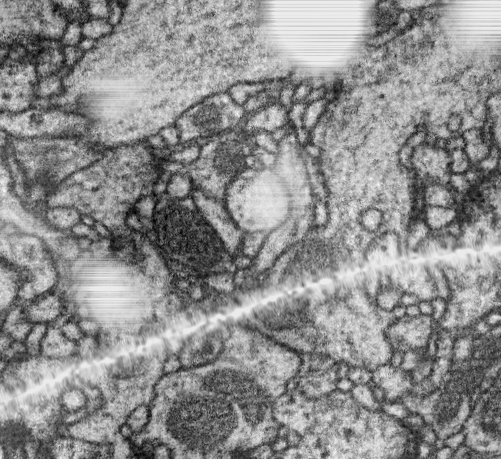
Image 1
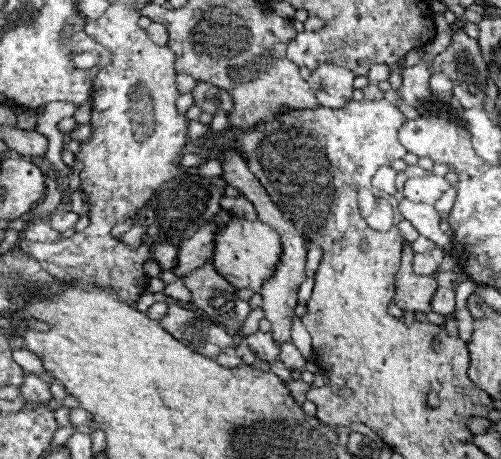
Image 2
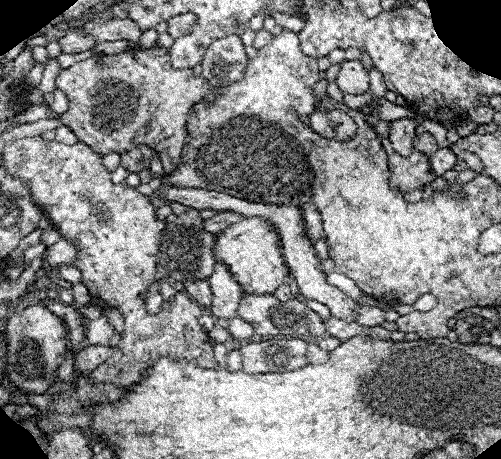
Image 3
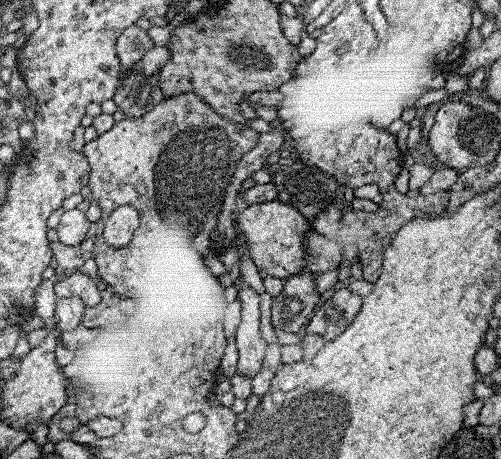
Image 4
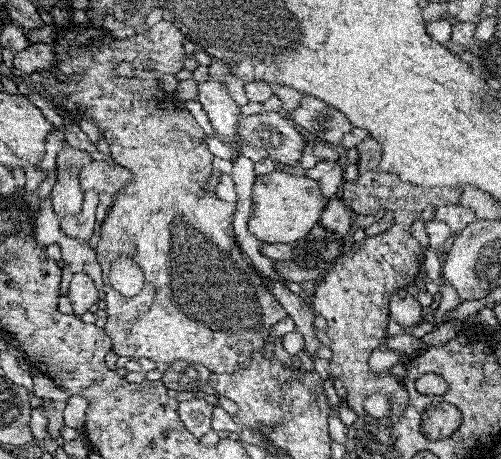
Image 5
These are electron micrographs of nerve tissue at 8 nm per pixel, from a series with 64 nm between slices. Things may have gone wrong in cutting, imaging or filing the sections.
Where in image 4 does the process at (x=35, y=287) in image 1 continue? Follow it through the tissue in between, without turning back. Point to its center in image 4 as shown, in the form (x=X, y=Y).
(x=461, y=135)

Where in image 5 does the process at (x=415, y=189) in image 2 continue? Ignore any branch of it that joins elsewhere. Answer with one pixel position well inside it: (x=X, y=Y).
(x=83, y=292)

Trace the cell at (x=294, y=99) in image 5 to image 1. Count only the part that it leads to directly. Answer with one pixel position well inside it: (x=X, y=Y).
(x=240, y=93)

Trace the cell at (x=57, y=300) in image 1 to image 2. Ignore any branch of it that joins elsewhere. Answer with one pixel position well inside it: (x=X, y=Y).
(x=30, y=143)

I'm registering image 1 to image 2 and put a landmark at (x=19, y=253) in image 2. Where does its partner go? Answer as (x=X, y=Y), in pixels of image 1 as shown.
(x=43, y=194)

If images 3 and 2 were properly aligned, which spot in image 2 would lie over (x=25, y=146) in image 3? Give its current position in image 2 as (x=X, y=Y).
(x=122, y=19)

